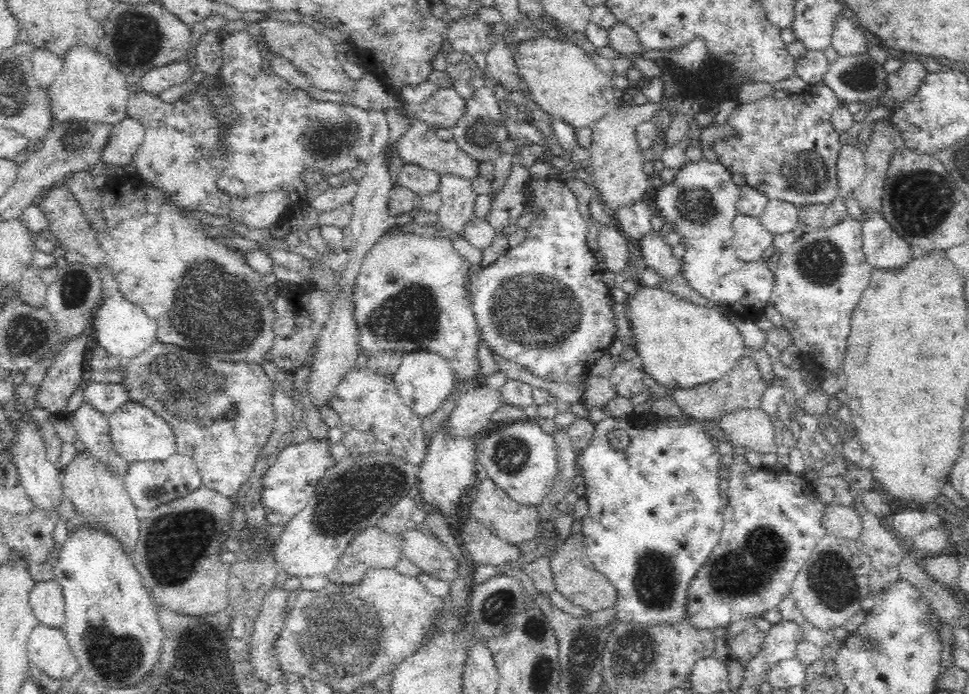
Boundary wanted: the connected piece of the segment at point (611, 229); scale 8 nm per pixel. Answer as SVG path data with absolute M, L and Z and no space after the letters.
M612 223L602 225L598 229L599 249L601 254L606 258L606 269L613 273L628 272L630 270L630 259L633 257L626 235Z

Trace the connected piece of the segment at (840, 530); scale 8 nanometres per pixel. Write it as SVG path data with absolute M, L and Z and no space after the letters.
M834 502L825 505L822 526L825 528L826 535L836 538L857 540L862 532L861 516L853 507Z

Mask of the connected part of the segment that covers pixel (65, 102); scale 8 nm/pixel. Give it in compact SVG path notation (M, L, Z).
M74 46L63 58L62 72L47 88L55 122L92 122L112 127L128 117L129 90L126 75L104 56L103 49Z

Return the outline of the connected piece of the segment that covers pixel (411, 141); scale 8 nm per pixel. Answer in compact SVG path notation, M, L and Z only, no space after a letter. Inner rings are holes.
M408 118L408 123L410 123L408 130L397 143L397 151L404 165L416 164L441 176L452 175L470 182L479 176L479 164L470 159L454 140L442 140L438 136L439 127L427 124L418 118Z

